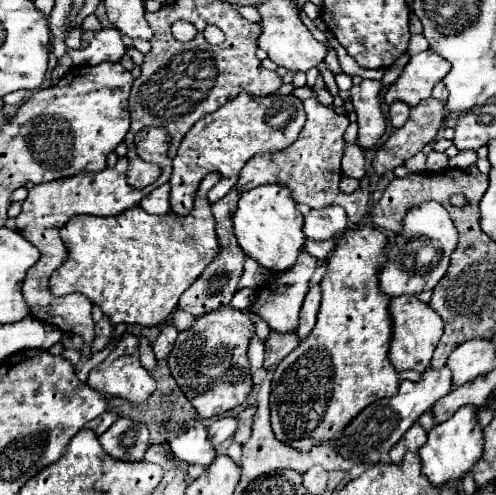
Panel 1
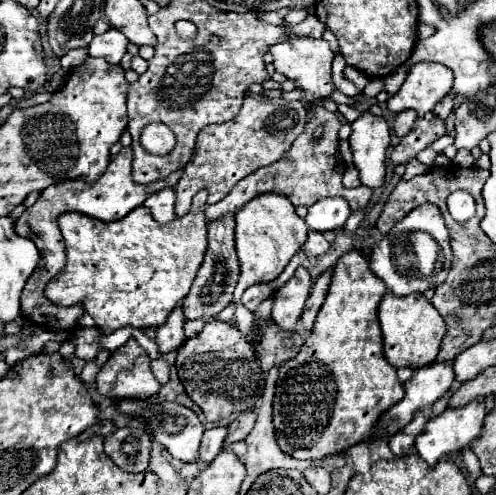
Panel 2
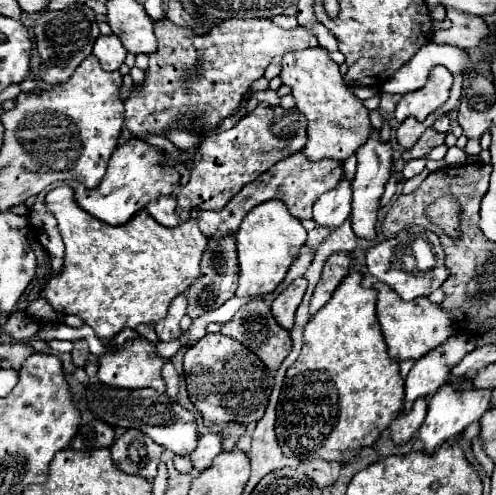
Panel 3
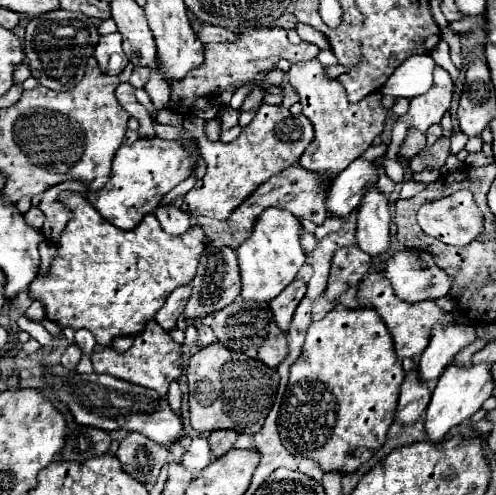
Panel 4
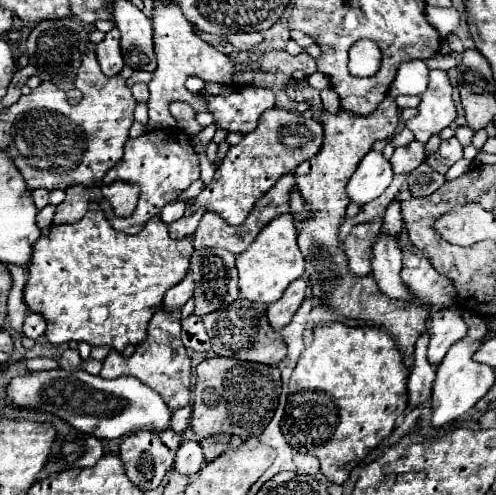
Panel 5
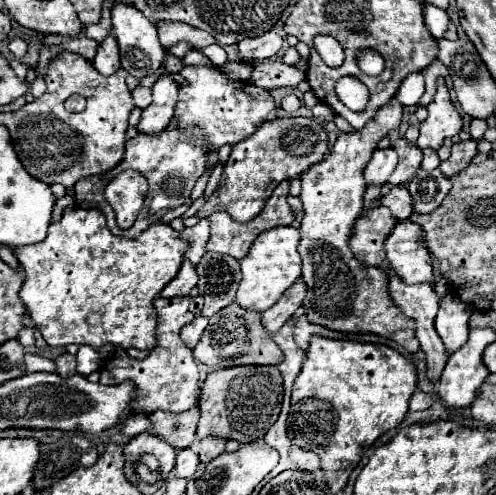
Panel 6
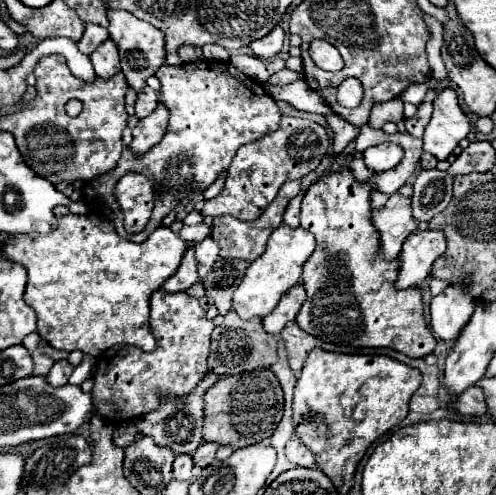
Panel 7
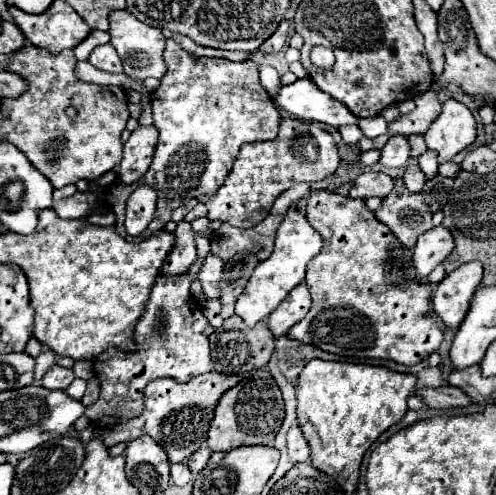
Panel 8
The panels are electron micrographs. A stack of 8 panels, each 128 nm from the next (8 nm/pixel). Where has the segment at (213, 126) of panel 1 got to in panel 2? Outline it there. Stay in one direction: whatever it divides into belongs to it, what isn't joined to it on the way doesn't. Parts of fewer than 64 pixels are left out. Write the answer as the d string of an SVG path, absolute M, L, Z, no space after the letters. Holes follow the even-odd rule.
M252 94L244 96L244 104L242 104L240 112L228 124L210 124L208 128L204 128L204 132L200 132L200 140L196 140L196 156L192 156L192 160L186 164L180 182L174 186L174 190L176 190L176 216L184 216L190 212L192 196L198 190L208 190L207 203L209 205L216 204L244 176L256 172L262 166L268 166L268 164L280 160L284 156L284 152L292 146L292 142L304 132L306 122L308 122L308 110L298 100L288 102L284 98L264 98L264 96L252 96Z

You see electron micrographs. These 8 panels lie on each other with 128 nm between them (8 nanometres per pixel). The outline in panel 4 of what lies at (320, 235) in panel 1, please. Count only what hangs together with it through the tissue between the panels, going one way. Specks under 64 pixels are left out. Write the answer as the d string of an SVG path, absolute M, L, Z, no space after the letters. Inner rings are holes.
M364 158L354 160L340 176L332 182L330 196L326 198L326 208L332 216L346 218L354 212L366 190L378 182L378 162L370 162Z

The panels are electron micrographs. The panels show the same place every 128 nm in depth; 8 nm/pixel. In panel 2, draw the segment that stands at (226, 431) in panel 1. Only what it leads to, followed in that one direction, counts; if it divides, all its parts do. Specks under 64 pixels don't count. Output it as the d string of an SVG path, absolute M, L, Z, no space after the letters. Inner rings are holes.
M210 428L204 432L202 444L200 444L200 464L210 464L216 454L222 450L226 436L226 428Z

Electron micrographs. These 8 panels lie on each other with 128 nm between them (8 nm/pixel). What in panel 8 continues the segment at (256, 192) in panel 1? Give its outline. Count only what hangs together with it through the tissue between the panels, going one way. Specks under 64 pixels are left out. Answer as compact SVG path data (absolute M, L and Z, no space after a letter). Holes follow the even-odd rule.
M290 208L278 228L276 246L274 246L272 256L256 266L252 280L248 282L246 290L240 294L240 298L236 302L236 314L248 326L254 326L256 322L268 318L272 314L272 310L276 310L276 306L290 294L290 290L294 286L298 286L300 282L304 282L306 264L320 252L320 248L322 248L320 234L310 226L310 222L300 212L300 208Z

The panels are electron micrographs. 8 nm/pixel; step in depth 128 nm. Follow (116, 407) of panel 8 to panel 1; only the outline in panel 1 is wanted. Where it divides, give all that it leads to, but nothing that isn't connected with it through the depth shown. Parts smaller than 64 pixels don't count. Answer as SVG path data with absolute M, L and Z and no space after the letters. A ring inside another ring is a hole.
M124 334L120 338L120 342L116 344L116 348L108 354L108 358L96 366L90 376L88 376L88 386L92 390L98 390L102 394L110 394L110 396L120 396L128 402L140 404L144 402L154 390L156 390L156 382L150 376L150 372L146 368L142 368L140 364L140 356L138 356L138 338L134 334Z

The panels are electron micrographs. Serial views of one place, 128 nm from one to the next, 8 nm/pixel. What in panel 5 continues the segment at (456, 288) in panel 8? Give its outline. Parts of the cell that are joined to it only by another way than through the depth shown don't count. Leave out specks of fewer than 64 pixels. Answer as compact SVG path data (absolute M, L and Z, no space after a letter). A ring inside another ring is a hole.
M440 308L432 312L432 340L428 346L430 364L438 366L452 344L462 340L468 332L468 326L462 318L462 310L458 308Z

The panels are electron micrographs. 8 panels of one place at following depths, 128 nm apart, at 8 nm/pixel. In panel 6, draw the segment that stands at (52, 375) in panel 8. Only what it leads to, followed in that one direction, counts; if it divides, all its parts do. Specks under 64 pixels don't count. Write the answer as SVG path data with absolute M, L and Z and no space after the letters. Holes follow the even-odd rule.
M62 354L54 362L56 362L56 374L60 374L62 378L72 376L76 370L76 356L72 354Z

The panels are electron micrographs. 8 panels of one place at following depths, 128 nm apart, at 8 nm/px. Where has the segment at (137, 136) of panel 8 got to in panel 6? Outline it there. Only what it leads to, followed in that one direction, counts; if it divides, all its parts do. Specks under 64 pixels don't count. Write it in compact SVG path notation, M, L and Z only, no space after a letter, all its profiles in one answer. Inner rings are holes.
M162 74L152 86L152 94L154 94L154 100L146 110L142 110L142 116L138 122L138 132L144 132L144 134L158 134L166 130L166 126L174 116L178 84L170 78L170 74Z

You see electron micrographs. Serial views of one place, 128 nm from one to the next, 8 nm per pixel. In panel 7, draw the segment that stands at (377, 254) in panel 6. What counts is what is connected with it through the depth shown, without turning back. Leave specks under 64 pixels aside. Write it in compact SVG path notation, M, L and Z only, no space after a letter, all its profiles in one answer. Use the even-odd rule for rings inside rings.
M400 192L392 194L382 208L372 212L372 222L380 232L384 258L398 258L404 240L418 230L418 222L412 216L412 200Z

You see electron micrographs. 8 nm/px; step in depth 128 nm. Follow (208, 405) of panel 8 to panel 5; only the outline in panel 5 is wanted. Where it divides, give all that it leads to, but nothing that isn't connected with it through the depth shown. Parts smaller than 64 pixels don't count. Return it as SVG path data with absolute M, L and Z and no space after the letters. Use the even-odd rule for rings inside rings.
M192 408L174 410L174 412L172 412L172 418L170 418L170 428L172 428L176 434L184 434L186 428L190 426L190 416L192 416Z

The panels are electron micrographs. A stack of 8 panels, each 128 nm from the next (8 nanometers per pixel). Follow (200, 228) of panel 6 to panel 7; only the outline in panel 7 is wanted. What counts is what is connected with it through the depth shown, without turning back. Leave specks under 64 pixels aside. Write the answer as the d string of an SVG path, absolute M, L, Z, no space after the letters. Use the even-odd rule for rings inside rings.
M210 236L204 242L194 244L194 248L196 248L196 258L198 258L198 278L204 280L208 272L212 270L214 262L220 258L220 248Z

